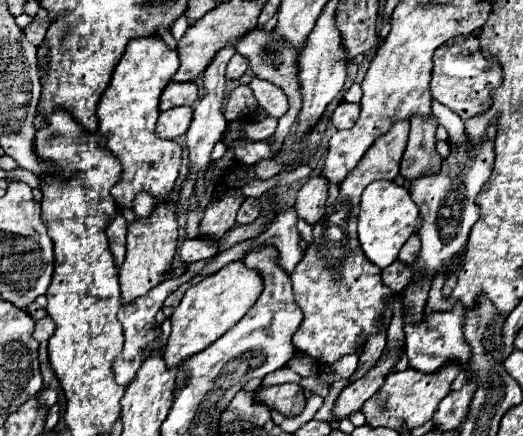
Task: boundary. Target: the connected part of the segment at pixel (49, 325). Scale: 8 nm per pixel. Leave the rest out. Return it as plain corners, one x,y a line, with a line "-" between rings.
45,316
41,320
35,322
35,332
33,332
33,338
43,342
43,340
49,340
55,332
55,324
53,324
53,318
51,316

